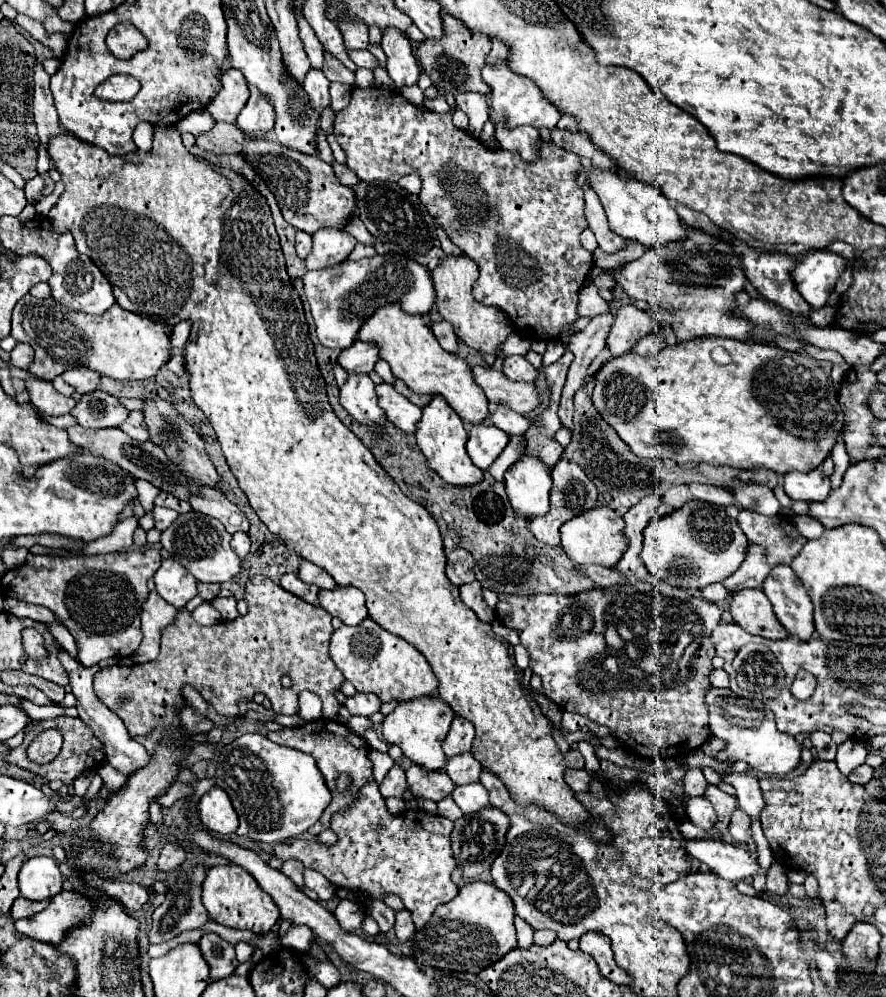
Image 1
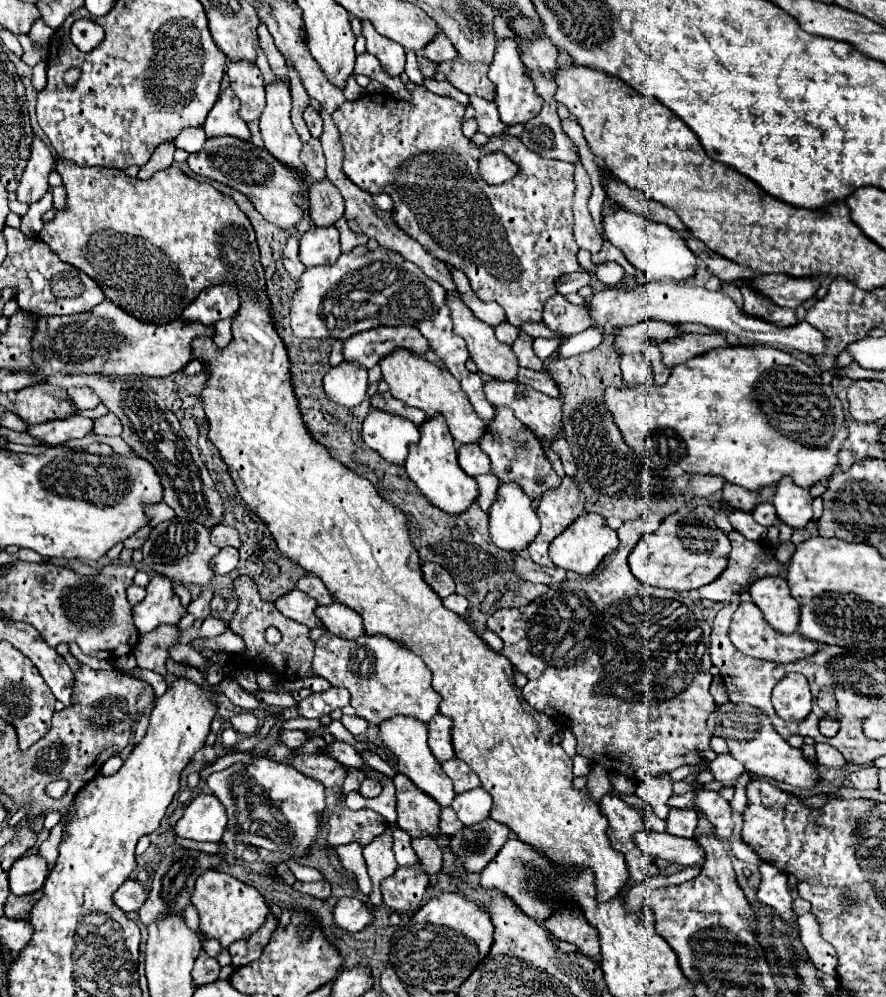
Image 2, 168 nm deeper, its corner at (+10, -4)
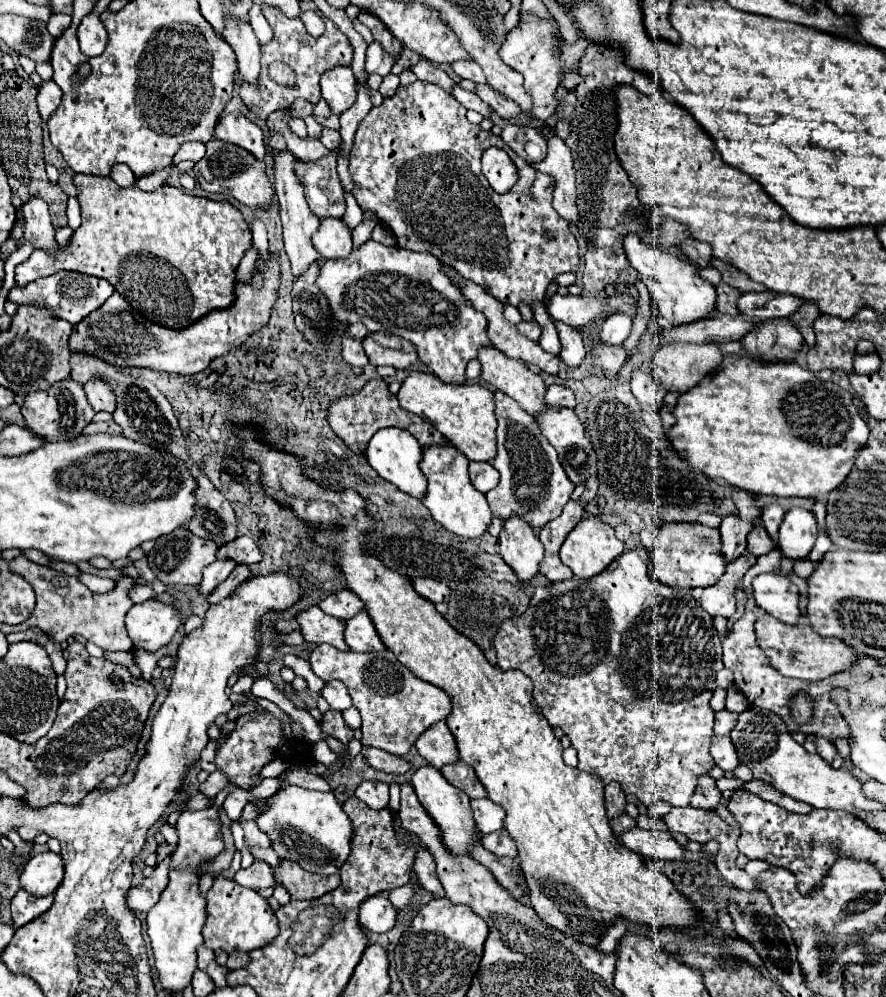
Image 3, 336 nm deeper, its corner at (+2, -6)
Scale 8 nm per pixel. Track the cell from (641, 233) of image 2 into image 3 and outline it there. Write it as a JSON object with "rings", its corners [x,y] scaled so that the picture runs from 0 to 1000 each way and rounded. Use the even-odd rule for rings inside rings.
{"rings":[[[720,235],[704,237],[704,251],[707,251],[709,263],[713,265],[713,269],[720,271],[722,279],[734,289],[745,315],[758,327],[767,327],[767,325],[777,325],[777,323],[804,317],[804,311],[808,309],[808,291],[801,283],[797,283],[790,277],[790,273],[788,273],[790,269],[772,253],[767,253],[767,255],[745,253],[745,251],[731,247]]]}

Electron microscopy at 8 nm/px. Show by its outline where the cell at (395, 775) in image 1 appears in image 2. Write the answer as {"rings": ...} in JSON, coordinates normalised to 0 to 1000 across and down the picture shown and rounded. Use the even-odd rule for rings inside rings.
{"rings":[[[413,780],[413,782],[406,786],[406,792],[404,792],[404,794],[406,794],[411,800],[424,800],[424,798],[429,796],[429,792],[431,792],[429,786],[424,786],[422,782]]]}

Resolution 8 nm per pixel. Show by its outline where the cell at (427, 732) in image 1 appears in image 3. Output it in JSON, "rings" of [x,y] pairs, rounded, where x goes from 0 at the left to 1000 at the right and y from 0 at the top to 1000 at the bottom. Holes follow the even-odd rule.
{"rings":[[[479,766],[474,768],[467,778],[465,778],[465,788],[470,792],[470,798],[474,802],[474,806],[481,810],[481,814],[490,820],[490,824],[497,828],[501,847],[512,855],[512,857],[526,857],[530,855],[530,847],[533,847],[533,837],[540,835],[535,820],[533,820],[533,812],[530,812],[530,800],[519,794],[517,790],[512,790],[510,786],[501,784],[501,778],[494,770],[488,770],[488,766]]]}

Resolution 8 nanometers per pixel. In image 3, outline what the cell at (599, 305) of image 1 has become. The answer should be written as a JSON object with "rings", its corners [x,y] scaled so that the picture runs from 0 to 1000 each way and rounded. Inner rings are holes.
{"rings":[[[625,323],[630,335],[632,335],[632,343],[634,343],[634,353],[632,359],[641,365],[641,367],[652,367],[659,361],[659,333],[655,329],[646,329],[641,325],[632,325]]]}

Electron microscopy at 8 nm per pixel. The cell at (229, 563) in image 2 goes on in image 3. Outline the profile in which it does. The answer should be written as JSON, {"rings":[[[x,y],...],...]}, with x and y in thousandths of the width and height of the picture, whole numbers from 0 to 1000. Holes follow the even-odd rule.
{"rings":[[[244,562],[235,570],[230,570],[230,580],[226,584],[226,596],[233,600],[269,566],[264,562]]]}

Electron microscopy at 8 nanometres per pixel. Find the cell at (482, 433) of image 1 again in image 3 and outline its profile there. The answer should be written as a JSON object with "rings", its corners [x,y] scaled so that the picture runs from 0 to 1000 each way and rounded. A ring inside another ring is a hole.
{"rings":[[[530,463],[530,481],[537,491],[549,495],[553,489],[558,489],[562,485],[562,473],[558,471],[555,465]]]}

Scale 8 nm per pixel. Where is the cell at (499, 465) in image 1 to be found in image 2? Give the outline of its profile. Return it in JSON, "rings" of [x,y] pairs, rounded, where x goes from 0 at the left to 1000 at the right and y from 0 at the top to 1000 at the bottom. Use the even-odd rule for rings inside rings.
{"rings":[[[546,475],[546,477],[537,479],[537,483],[540,483],[540,493],[542,493],[542,497],[540,497],[540,508],[542,508],[546,514],[551,514],[551,510],[555,508],[558,499],[560,499],[562,481],[560,481],[558,475]]]}

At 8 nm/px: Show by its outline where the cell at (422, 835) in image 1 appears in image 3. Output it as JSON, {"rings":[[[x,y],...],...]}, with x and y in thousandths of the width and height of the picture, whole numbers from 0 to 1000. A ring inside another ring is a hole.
{"rings":[[[359,744],[359,746],[354,746],[352,756],[354,756],[354,760],[357,760],[359,764],[366,764],[368,768],[377,768],[377,766],[381,764],[379,760],[372,760],[372,758],[377,758],[377,754],[370,750],[368,744]]]}

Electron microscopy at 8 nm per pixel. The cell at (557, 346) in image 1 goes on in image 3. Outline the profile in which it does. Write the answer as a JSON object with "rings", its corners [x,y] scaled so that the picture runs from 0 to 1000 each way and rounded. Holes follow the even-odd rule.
{"rings":[[[704,315],[688,317],[677,327],[673,341],[677,341],[677,345],[693,345],[693,347],[702,345],[711,337],[711,327],[713,327],[711,317],[704,317]]]}

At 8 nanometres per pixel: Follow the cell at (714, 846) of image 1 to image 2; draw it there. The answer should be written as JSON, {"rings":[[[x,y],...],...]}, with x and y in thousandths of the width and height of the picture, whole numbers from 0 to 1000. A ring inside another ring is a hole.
{"rings":[[[725,832],[722,837],[716,837],[716,845],[725,855],[729,855],[736,861],[749,861],[758,867],[781,869],[781,867],[795,867],[795,853],[786,843],[767,841],[754,835],[740,835],[740,832]]]}

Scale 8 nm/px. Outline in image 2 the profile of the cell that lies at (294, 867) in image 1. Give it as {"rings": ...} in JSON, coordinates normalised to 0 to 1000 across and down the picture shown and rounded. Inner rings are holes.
{"rings":[[[309,917],[302,919],[302,923],[293,929],[291,935],[287,935],[280,943],[269,943],[264,945],[257,953],[260,953],[260,959],[262,959],[262,971],[271,971],[271,969],[278,969],[282,965],[287,965],[289,961],[293,961],[296,957],[296,951],[300,949],[300,945],[305,943],[307,939],[307,931],[312,929],[312,921]]]}

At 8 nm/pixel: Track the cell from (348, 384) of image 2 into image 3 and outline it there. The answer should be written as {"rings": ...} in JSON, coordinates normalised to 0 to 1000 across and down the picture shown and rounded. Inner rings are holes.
{"rings":[[[386,337],[386,357],[388,361],[397,367],[397,369],[411,369],[415,365],[415,359],[411,355],[411,349],[409,349],[409,343],[404,341],[397,341],[393,337]]]}

